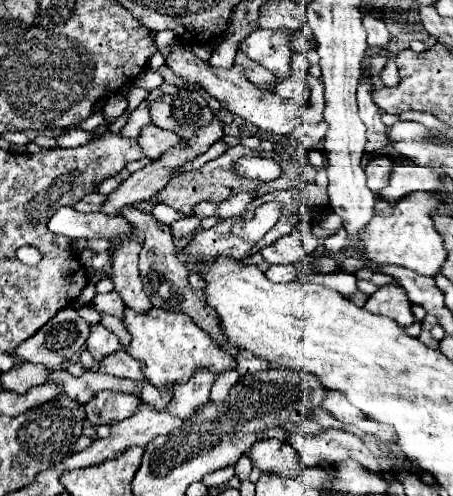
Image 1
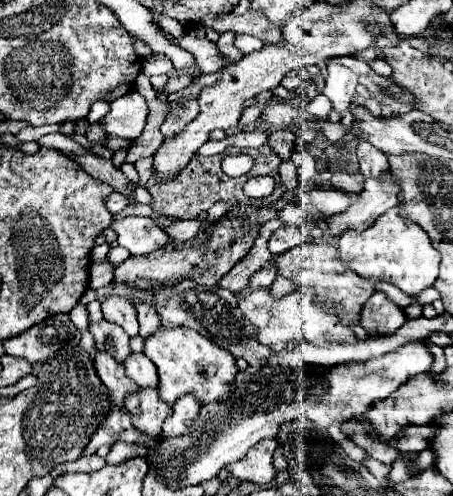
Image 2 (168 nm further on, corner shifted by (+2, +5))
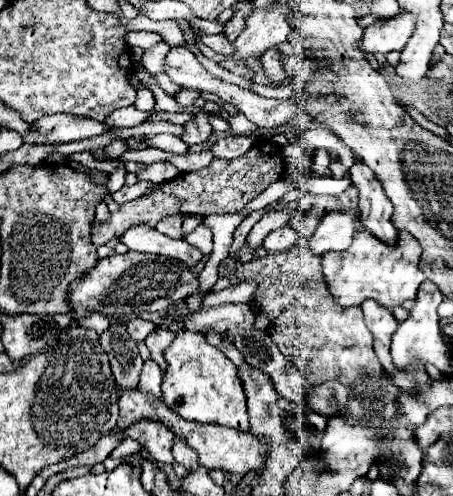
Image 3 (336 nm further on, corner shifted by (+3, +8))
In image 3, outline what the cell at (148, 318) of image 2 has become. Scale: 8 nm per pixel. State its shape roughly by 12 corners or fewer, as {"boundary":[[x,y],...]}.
{"boundary":[[157,328],[145,338],[147,348],[163,370],[165,348],[173,334],[169,328]]}

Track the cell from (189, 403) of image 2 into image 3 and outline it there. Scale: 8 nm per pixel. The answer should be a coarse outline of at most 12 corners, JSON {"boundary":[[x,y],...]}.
{"boundary":[[173,440],[175,462],[187,470],[199,466],[197,452],[181,440]]}

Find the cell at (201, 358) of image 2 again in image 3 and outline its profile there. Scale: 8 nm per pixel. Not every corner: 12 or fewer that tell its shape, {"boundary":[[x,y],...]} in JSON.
{"boundary":[[201,332],[163,356],[163,402],[185,420],[249,430],[237,368]]}

